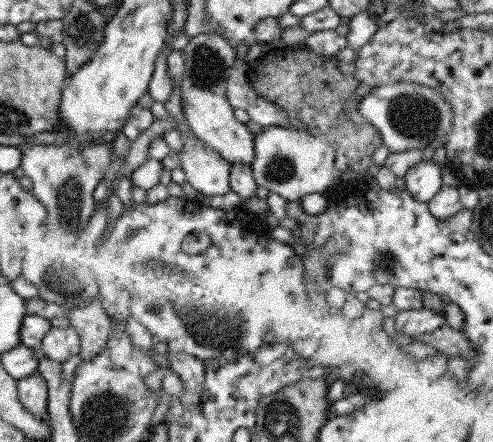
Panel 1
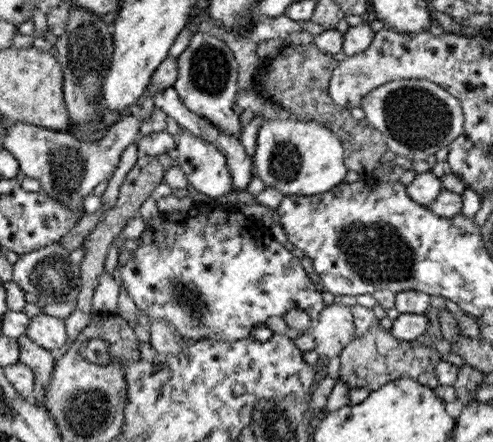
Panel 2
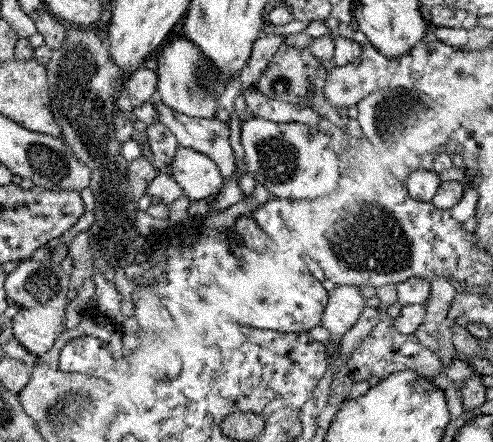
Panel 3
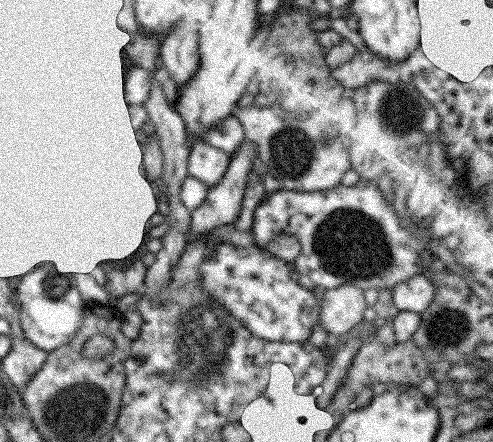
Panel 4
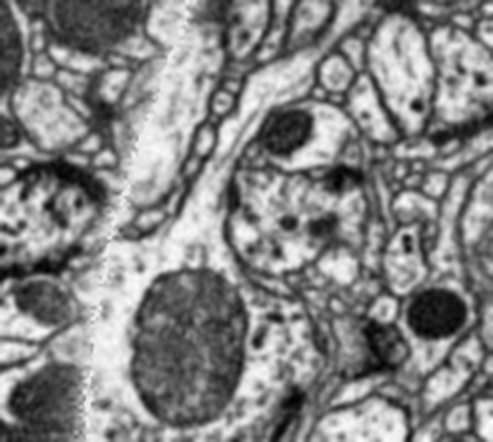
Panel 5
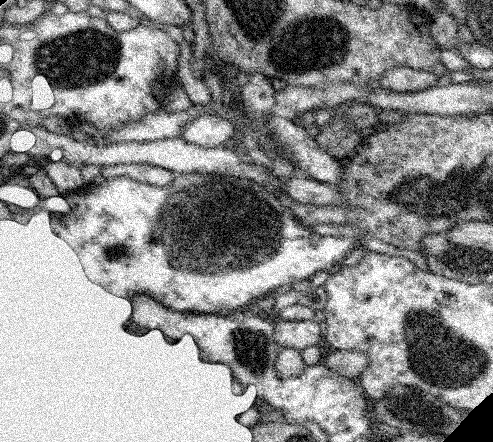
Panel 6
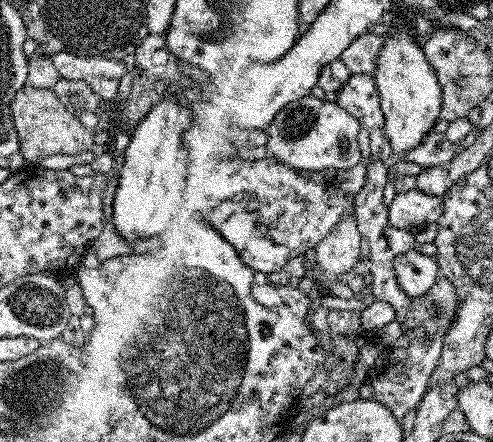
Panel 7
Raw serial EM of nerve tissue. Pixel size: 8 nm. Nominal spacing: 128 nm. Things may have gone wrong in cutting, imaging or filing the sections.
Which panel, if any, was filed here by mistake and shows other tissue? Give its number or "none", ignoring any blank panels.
6

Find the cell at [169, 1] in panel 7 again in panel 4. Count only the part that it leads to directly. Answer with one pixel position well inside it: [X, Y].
[178, 51]

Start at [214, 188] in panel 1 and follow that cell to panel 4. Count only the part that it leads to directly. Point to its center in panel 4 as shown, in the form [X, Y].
[205, 164]

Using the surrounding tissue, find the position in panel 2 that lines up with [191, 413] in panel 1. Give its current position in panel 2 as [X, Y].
[185, 410]

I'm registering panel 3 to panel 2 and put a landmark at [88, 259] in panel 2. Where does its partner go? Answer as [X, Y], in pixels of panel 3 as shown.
[81, 266]

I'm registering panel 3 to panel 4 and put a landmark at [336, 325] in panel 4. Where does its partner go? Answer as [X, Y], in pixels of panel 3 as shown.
[336, 313]

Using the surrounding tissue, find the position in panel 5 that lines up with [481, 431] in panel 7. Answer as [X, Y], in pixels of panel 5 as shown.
[478, 432]

